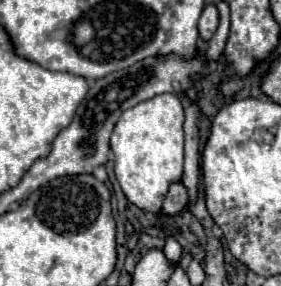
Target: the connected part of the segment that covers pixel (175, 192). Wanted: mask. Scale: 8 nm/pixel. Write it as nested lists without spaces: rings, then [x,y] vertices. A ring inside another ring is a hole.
[[[182,180],[172,182],[170,192],[168,192],[166,200],[164,200],[164,208],[162,210],[168,216],[174,216],[174,214],[182,212],[186,208],[186,204],[188,204],[188,188],[182,184]]]

